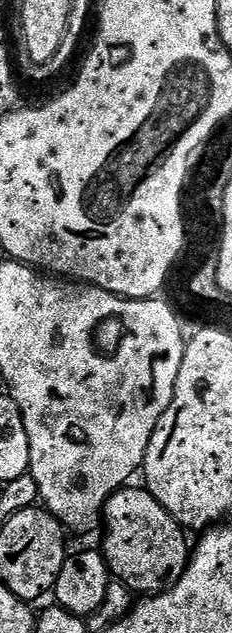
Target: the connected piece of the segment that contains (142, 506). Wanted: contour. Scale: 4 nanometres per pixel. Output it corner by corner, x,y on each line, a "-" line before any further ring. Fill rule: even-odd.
126,485
106,501
103,512
105,547
103,554
114,580
122,579
133,591
160,593
183,577
189,564
191,543
185,540
186,528
155,501
144,486

